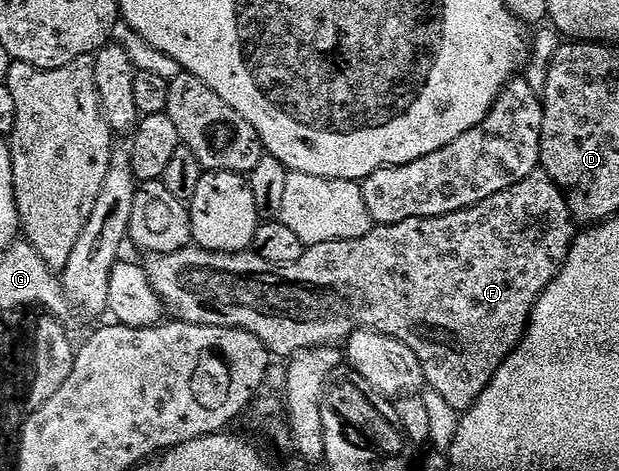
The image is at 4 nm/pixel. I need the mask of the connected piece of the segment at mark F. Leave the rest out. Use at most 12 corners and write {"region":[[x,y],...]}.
{"region":[[547,172],[312,244],[148,255],[182,323],[272,357],[360,328],[462,414],[576,235]]}

